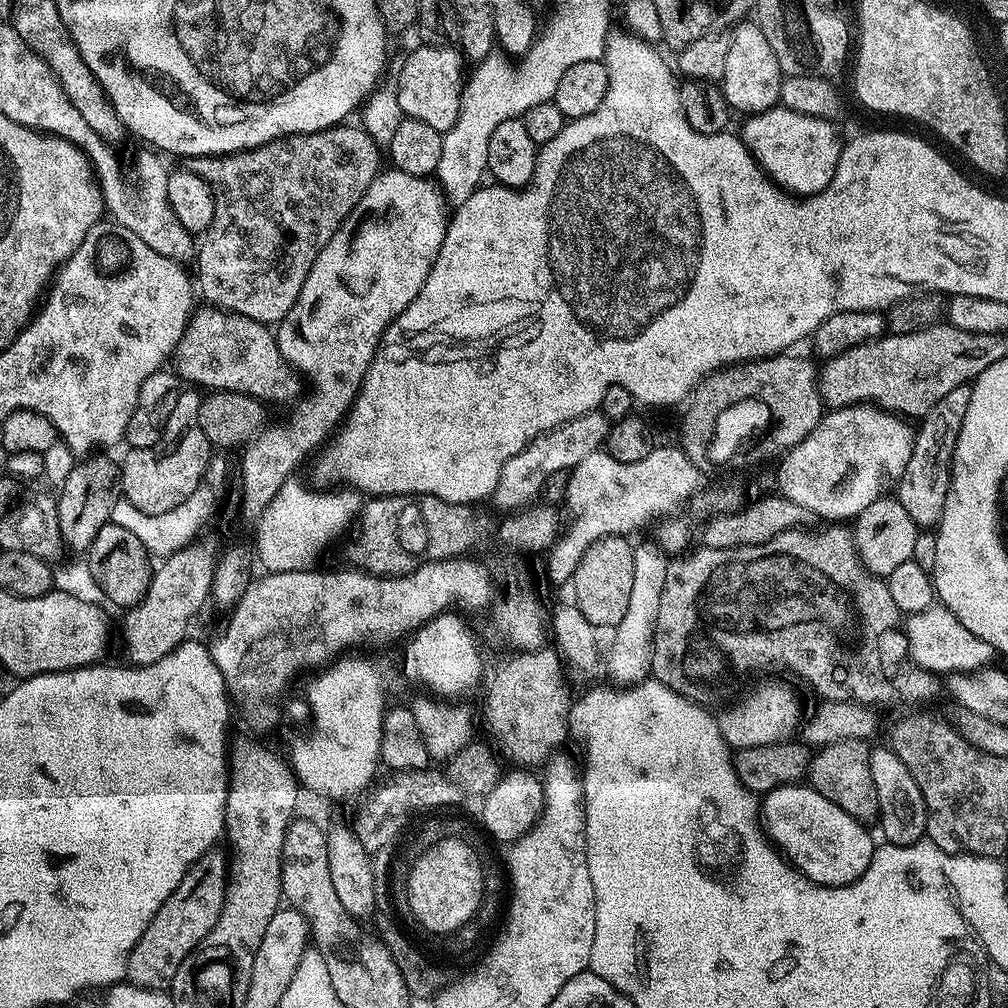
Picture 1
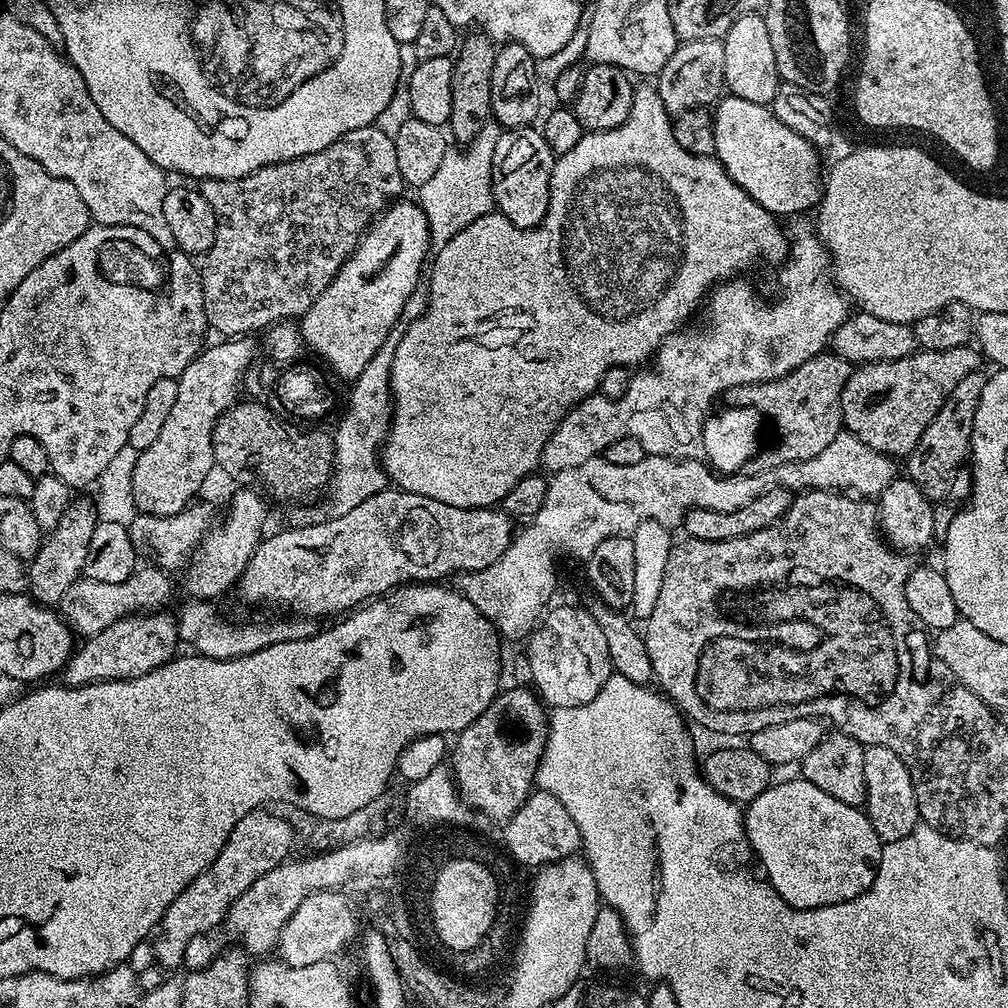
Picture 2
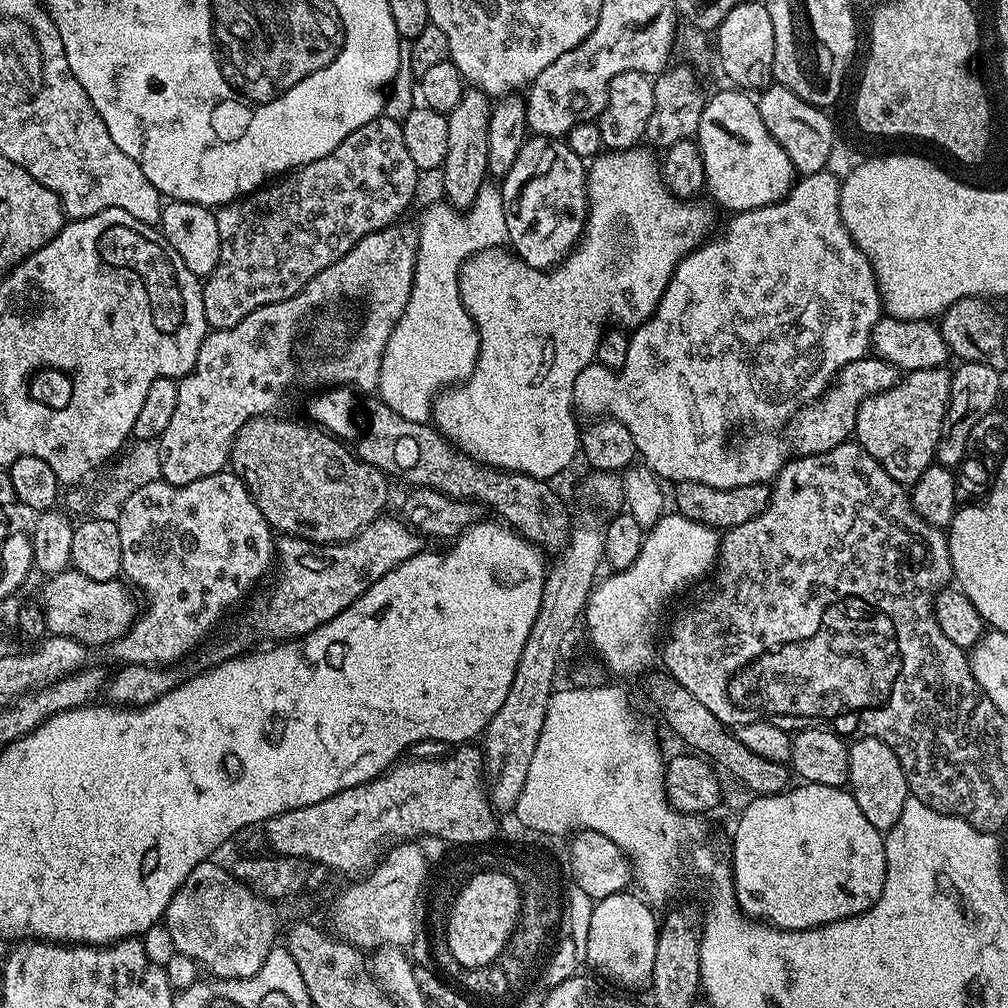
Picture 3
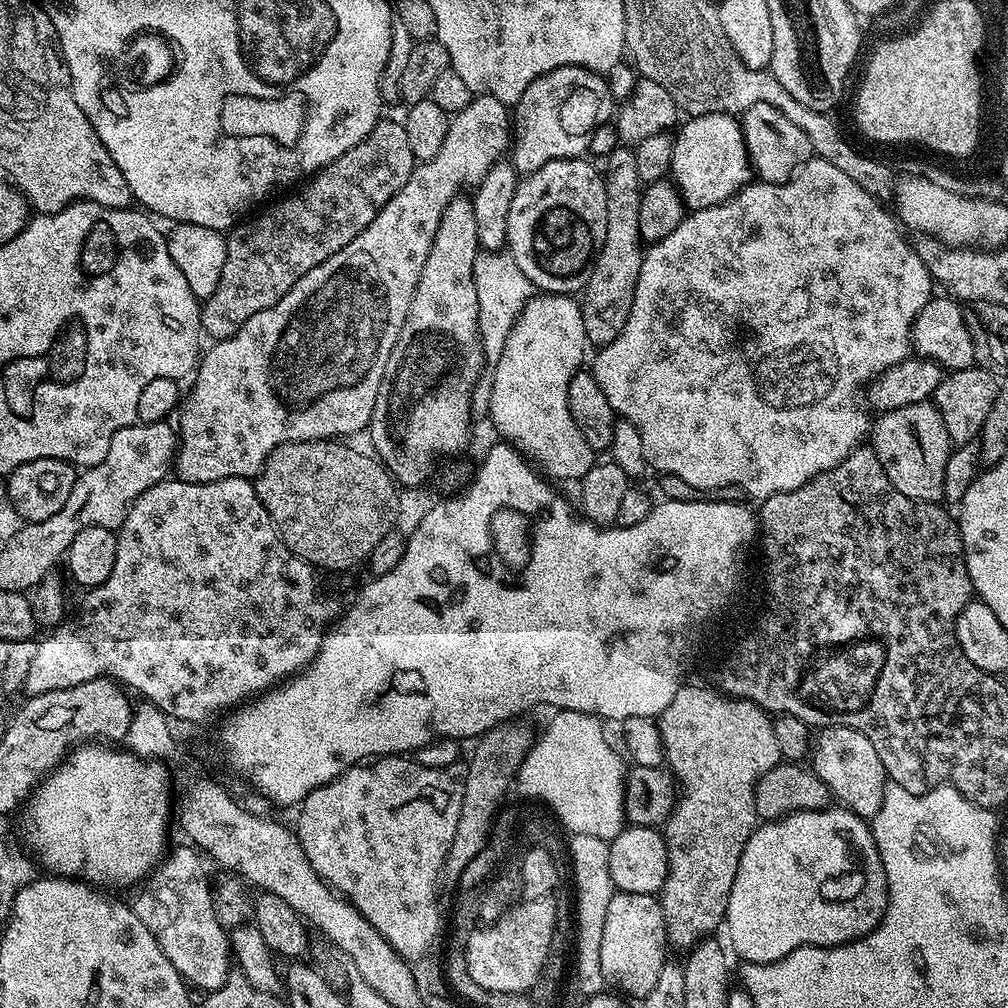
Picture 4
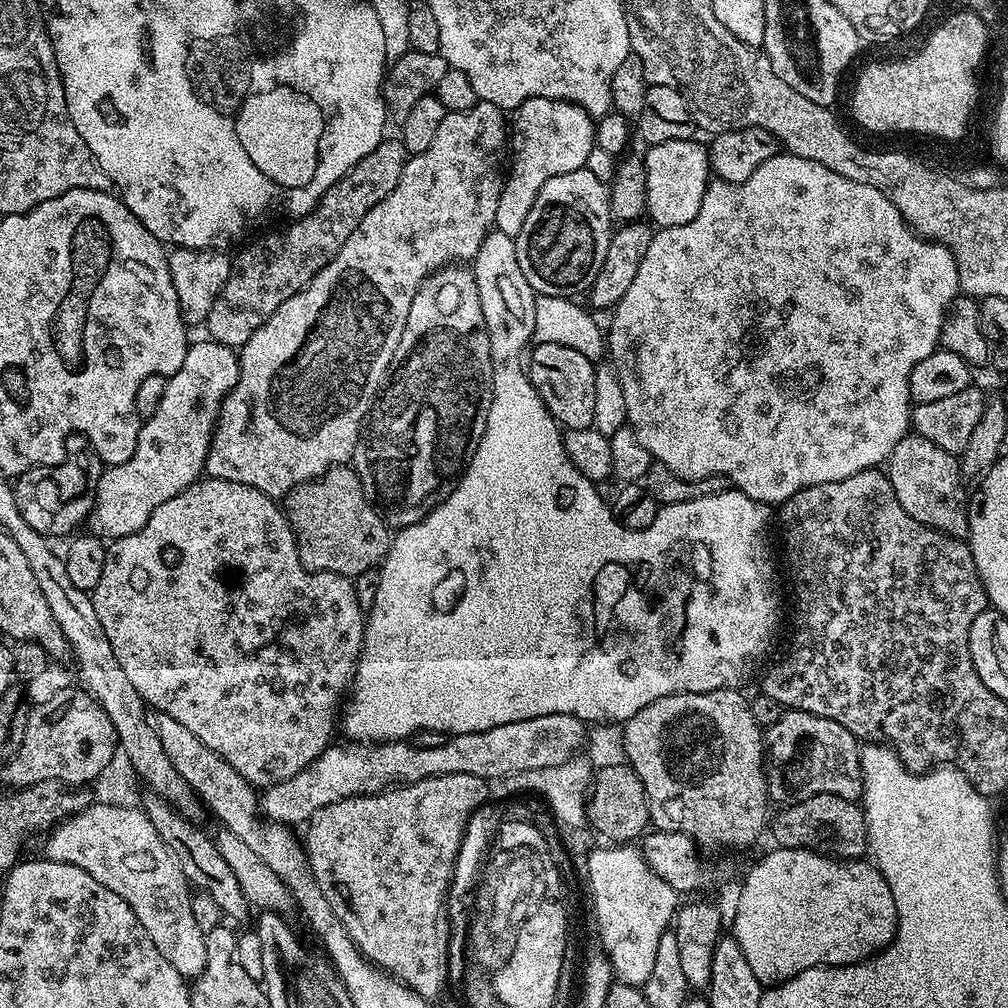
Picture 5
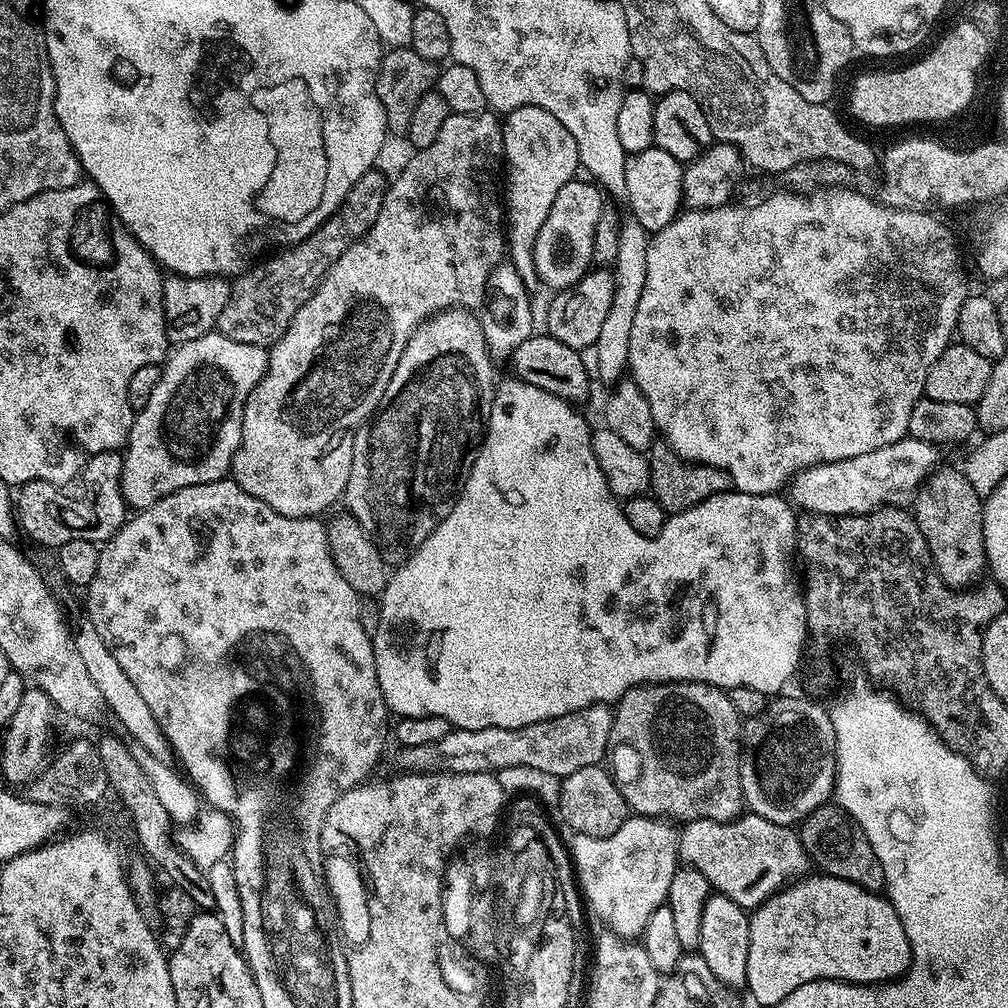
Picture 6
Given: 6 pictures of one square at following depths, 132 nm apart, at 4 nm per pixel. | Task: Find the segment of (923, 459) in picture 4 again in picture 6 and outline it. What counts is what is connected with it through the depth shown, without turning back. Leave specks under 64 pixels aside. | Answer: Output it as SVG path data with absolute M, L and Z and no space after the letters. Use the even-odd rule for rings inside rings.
M937 467L914 497L914 519L926 538L936 572L947 588L967 590L981 579L988 559L982 534L984 505L959 467Z

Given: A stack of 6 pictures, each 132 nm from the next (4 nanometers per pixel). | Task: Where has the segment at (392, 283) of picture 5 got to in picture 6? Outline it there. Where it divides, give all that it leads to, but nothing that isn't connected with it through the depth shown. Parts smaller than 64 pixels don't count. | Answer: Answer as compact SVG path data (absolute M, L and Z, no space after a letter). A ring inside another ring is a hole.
M491 111L475 114L451 113L442 122L442 130L438 130L438 138L430 142L430 146L413 151L412 157L404 164L404 169L397 174L388 185L388 193L382 202L382 210L378 210L378 218L374 218L374 226L366 230L362 238L354 241L348 249L330 266L330 270L320 279L320 285L314 294L300 307L298 314L290 322L290 326L278 338L276 343L267 349L268 369L264 377L254 386L244 403L242 418L242 438L232 458L231 479L246 494L254 494L258 502L266 502L278 514L290 518L310 516L319 517L335 500L339 501L346 490L346 482L350 478L350 462L352 461L352 443L356 431L375 413L378 402L394 374L394 366L398 366L398 358L406 346L406 342L414 334L418 325L435 316L437 312L445 312L447 308L467 308L476 310L485 303L486 289L490 274L501 263L506 252L506 212L502 207L502 188L496 185L496 175L502 172L502 145L500 133L502 124Z

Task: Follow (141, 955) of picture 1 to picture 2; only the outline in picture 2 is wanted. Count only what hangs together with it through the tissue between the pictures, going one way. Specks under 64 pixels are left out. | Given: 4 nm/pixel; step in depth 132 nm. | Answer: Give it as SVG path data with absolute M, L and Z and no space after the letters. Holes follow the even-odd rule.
M256 808L250 814L244 815L230 832L214 862L210 862L210 866L202 870L202 874L198 874L198 878L194 878L194 882L190 882L190 886L186 886L186 890L182 890L182 894L178 894L178 898L174 898L174 902L170 902L170 906L165 908L158 931L151 941L152 952L162 967L178 967L195 936L200 936L219 924L221 927L228 919L228 911L233 902L247 888L254 886L254 882L258 882L258 878L262 878L266 870L274 870L274 866L289 859L292 824L268 811L272 810Z

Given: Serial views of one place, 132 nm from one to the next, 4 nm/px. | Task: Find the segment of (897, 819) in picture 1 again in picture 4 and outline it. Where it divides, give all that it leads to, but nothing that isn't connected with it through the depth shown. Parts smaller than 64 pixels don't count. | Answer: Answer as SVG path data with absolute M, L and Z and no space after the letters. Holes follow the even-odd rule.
M825 728L819 735L817 740L815 737L814 747L810 752L812 771L816 773L818 778L822 778L822 782L826 782L826 786L832 792L833 797L843 807L850 809L857 816L865 818L876 816L878 810L882 810L882 798L886 794L890 781L888 771L882 766L882 758L878 758L878 750L874 750L870 738L866 738L866 734L862 734L853 728Z

